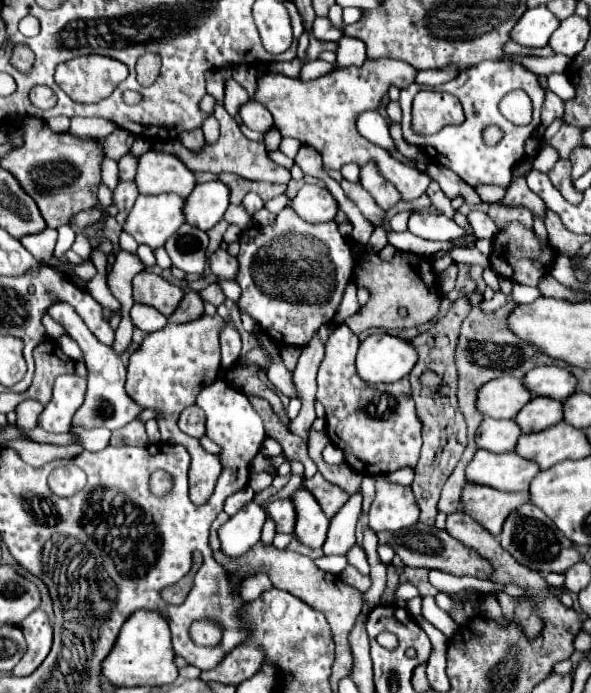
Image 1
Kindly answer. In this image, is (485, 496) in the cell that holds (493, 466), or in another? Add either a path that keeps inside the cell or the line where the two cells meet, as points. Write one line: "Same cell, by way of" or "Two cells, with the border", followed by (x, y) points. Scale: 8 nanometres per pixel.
Two cells, with the border (467, 482), (475, 485), (484, 485), (487, 487), (492, 487), (493, 489), (498, 489), (499, 491), (504, 491), (507, 493), (522, 493), (527, 495)

